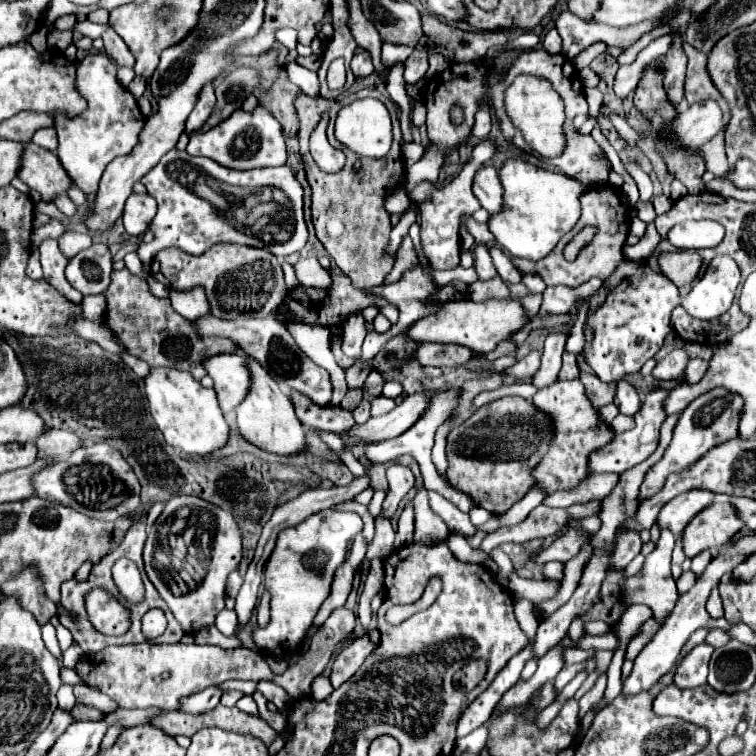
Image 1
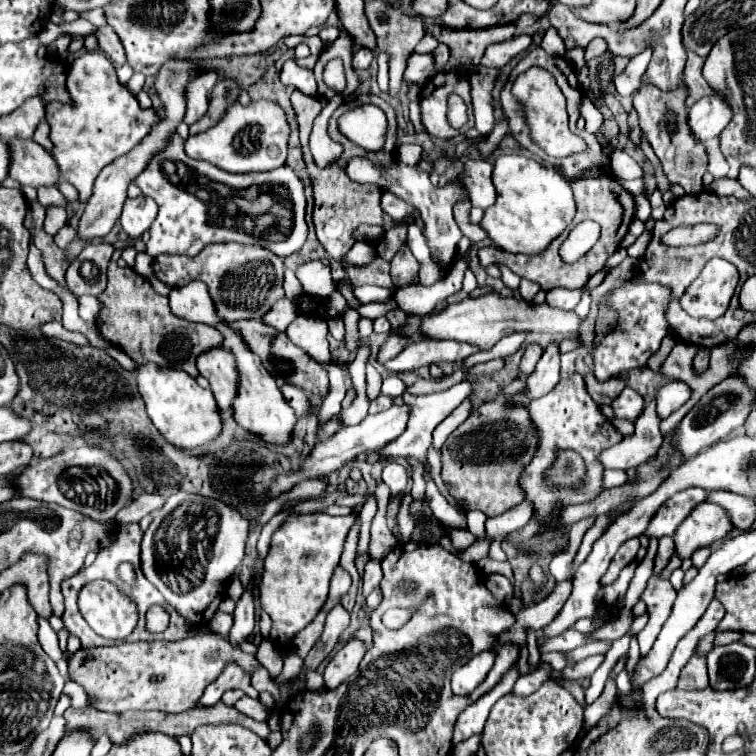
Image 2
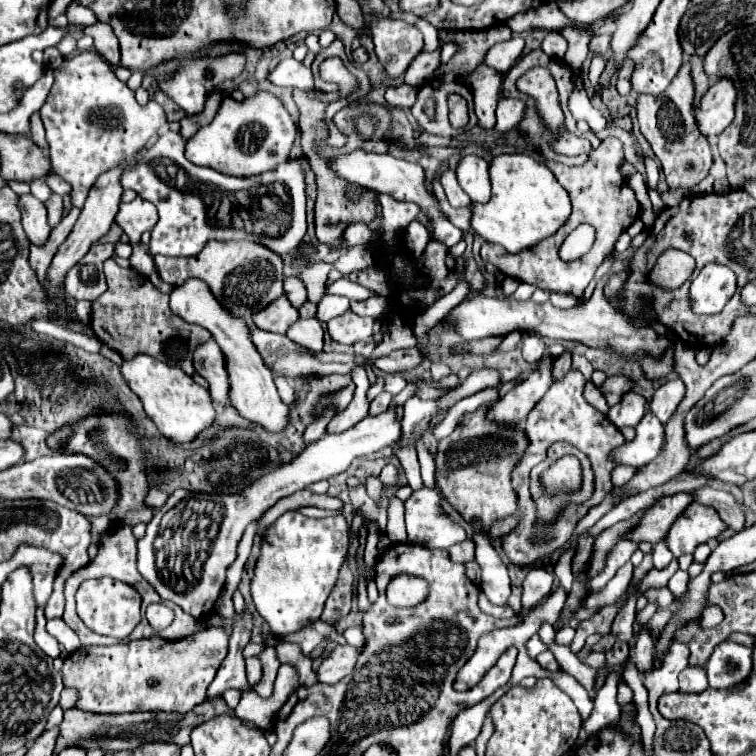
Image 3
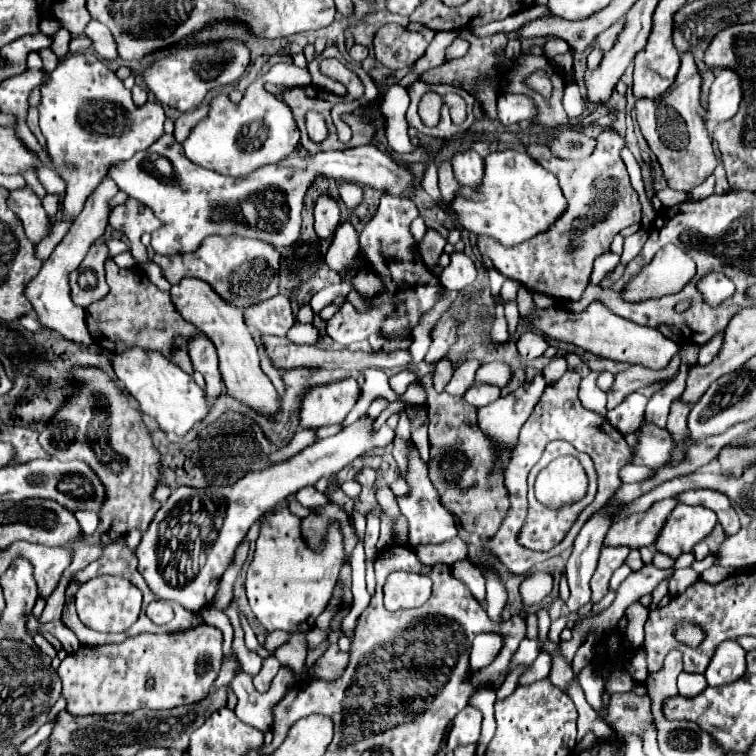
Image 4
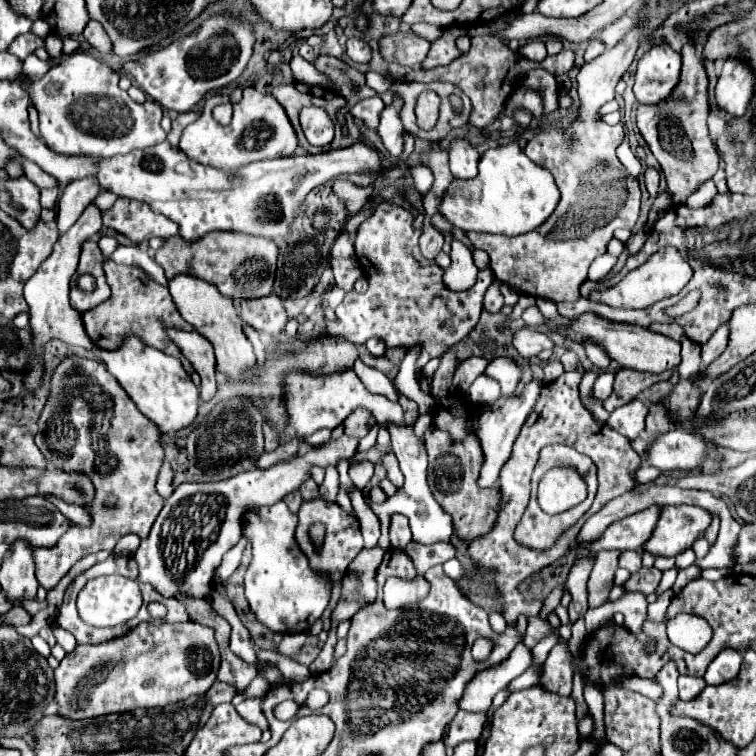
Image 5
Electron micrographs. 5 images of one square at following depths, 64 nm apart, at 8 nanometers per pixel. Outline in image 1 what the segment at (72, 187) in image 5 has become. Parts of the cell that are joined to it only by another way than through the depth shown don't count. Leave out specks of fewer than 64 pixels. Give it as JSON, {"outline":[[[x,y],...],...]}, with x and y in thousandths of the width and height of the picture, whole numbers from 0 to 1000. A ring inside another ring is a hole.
{"outline":[[[135,69],[114,71],[108,77],[101,95],[101,114],[106,124],[116,132],[116,146],[98,156],[82,151],[71,153],[71,169],[77,175],[79,188],[77,209],[85,217],[90,233],[98,238],[98,243],[108,254],[122,257],[130,251],[130,241],[138,222],[159,204],[175,201],[193,156],[188,153],[177,127],[153,106],[153,85]]]}

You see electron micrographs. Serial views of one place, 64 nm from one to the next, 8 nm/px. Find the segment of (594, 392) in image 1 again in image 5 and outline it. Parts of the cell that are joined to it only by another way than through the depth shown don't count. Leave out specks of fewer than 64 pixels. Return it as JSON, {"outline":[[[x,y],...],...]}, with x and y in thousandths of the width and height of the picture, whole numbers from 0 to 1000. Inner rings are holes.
{"outline":[[[820,487],[815,492],[815,503],[812,503],[812,519],[807,521],[807,526],[799,532],[799,540],[804,545],[815,542],[815,537],[820,534],[831,534],[833,529],[839,529],[849,516],[860,513],[862,508],[873,505],[873,503],[884,503],[889,492],[876,492],[876,495],[857,495],[857,492],[847,492],[847,489],[831,489],[831,487]]]}

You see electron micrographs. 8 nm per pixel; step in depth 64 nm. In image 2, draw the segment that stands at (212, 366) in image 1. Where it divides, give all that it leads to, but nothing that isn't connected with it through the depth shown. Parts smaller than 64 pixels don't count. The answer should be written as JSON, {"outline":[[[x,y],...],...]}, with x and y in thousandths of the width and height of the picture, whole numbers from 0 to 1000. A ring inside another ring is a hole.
{"outline":[[[280,460],[278,466],[270,466],[262,474],[259,484],[265,495],[278,503],[288,537],[294,542],[302,542],[307,537],[307,529],[312,526],[312,513],[315,513],[312,474],[307,471],[307,466],[296,460]]]}

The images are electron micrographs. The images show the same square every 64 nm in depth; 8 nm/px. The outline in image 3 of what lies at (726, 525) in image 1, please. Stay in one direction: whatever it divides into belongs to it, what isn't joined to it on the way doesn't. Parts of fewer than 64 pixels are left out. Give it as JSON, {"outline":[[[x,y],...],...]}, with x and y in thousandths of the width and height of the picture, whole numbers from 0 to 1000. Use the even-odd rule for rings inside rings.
{"outline":[[[915,667],[910,675],[889,693],[881,720],[894,738],[902,733],[915,733],[923,720],[931,720],[952,709],[963,696],[952,688],[950,677],[942,669]]]}

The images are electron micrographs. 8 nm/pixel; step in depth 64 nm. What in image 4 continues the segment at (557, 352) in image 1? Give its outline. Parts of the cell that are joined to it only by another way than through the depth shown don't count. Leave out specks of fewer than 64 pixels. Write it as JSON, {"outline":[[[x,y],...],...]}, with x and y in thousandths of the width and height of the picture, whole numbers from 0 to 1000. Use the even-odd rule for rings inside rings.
{"outline":[[[712,495],[712,497],[706,497],[704,503],[696,503],[685,516],[680,516],[680,519],[675,519],[675,521],[669,521],[669,524],[661,524],[656,532],[651,532],[651,534],[646,534],[646,537],[640,537],[640,540],[632,542],[632,561],[635,561],[635,566],[638,566],[638,569],[656,585],[656,590],[659,590],[659,608],[656,608],[656,616],[664,616],[664,614],[675,606],[675,598],[677,598],[677,593],[680,593],[680,587],[683,587],[683,582],[685,582],[685,571],[688,571],[690,561],[698,556],[698,550],[704,548],[706,537],[712,534],[712,529],[714,529],[720,513],[722,513],[722,503],[720,503],[717,495]]]}

